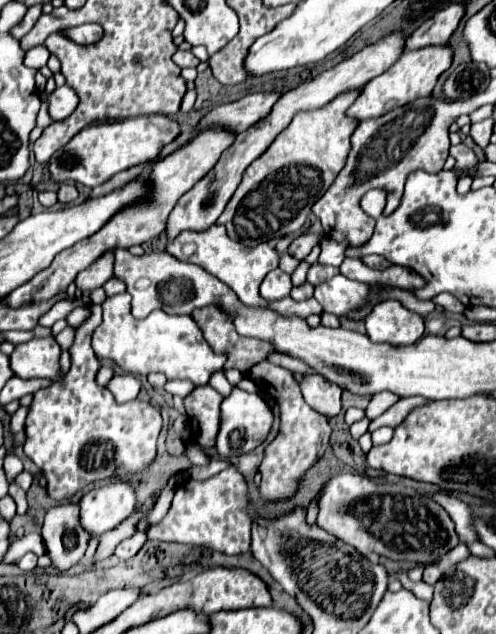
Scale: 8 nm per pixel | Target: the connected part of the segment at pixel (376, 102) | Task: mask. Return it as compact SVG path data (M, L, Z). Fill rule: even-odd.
M442 44L442 46L426 46L420 50L408 50L404 52L398 62L388 68L384 74L376 76L374 80L370 80L362 94L356 98L356 102L350 106L348 114L356 120L368 120L368 118L378 118L382 114L386 114L388 110L394 110L398 106L404 106L408 102L412 102L414 98L420 96L430 96L436 80L442 72L446 72L452 64L454 58L454 48L452 44Z

